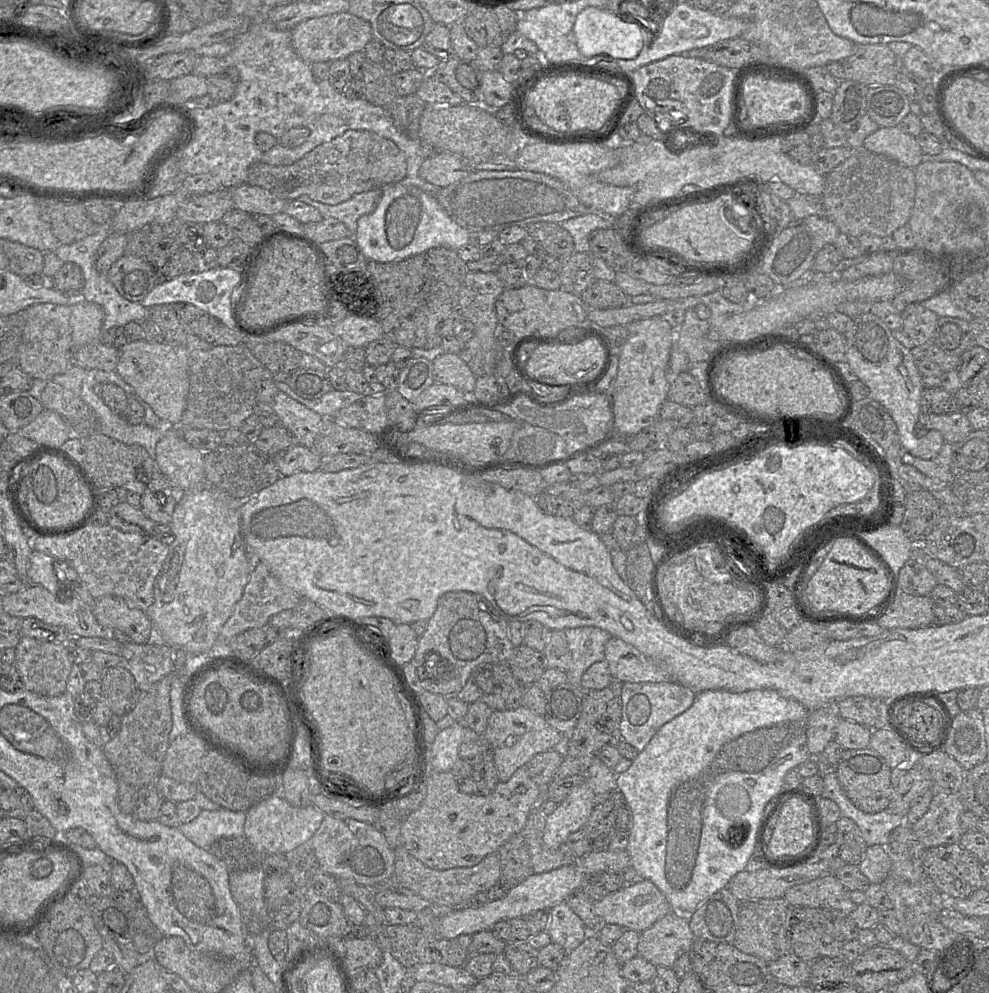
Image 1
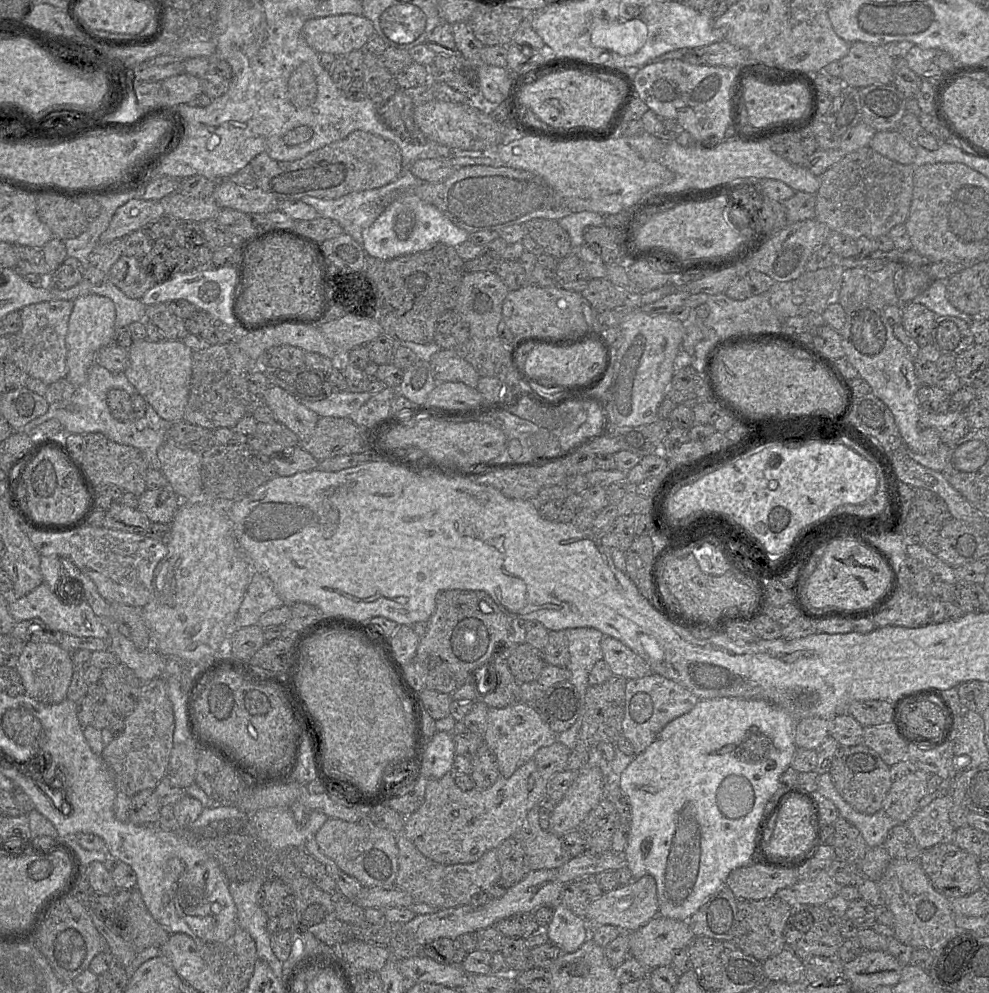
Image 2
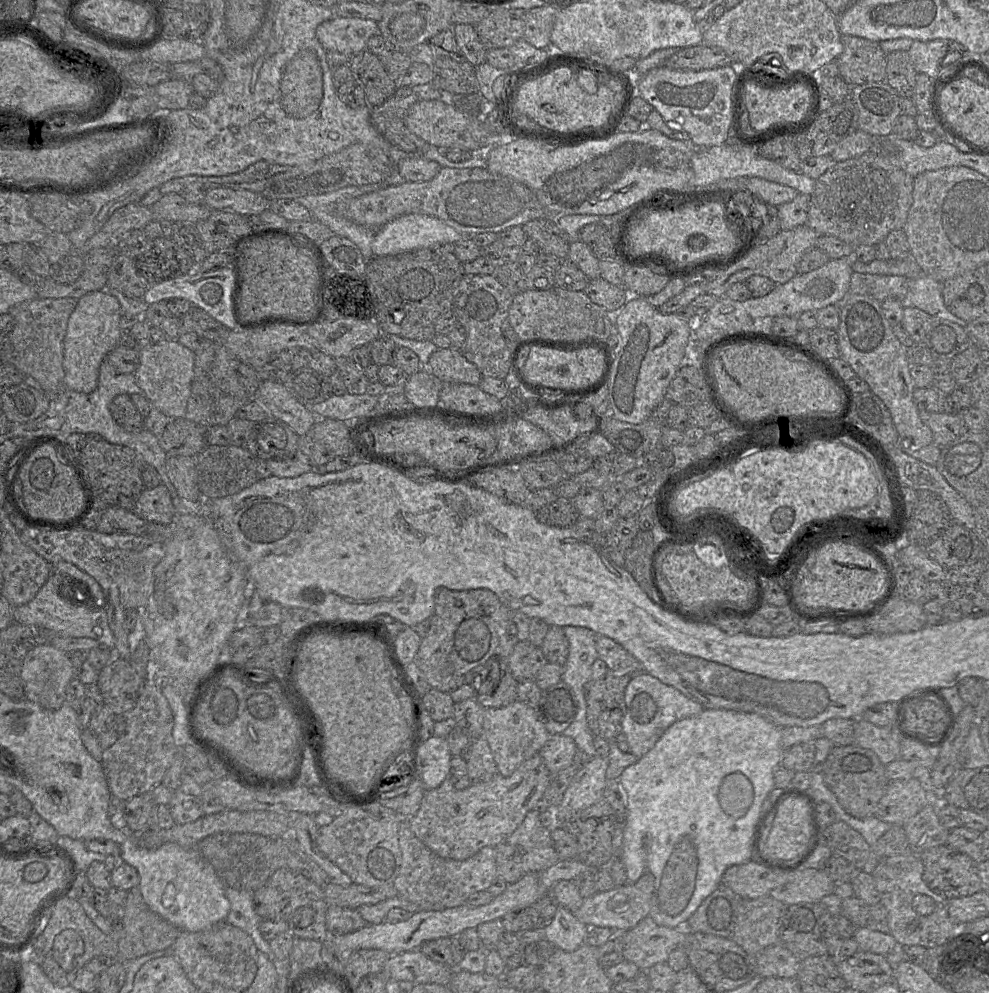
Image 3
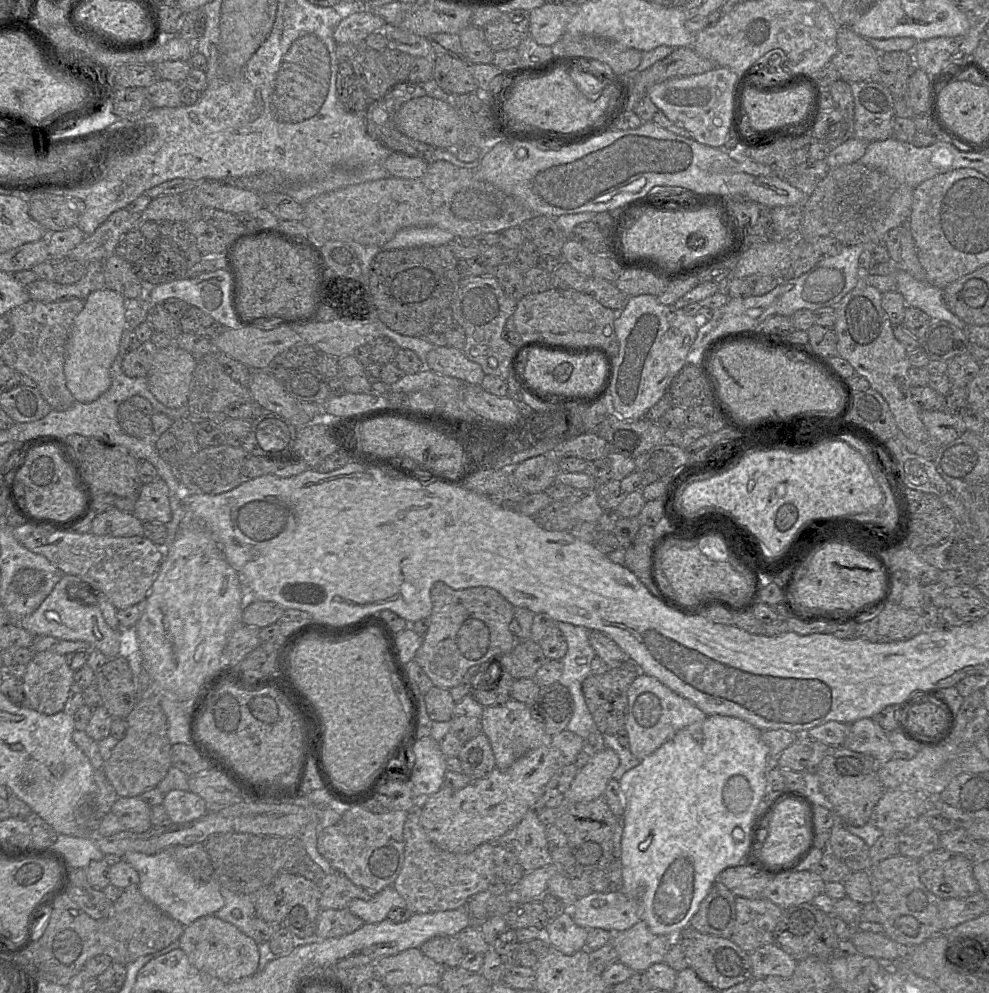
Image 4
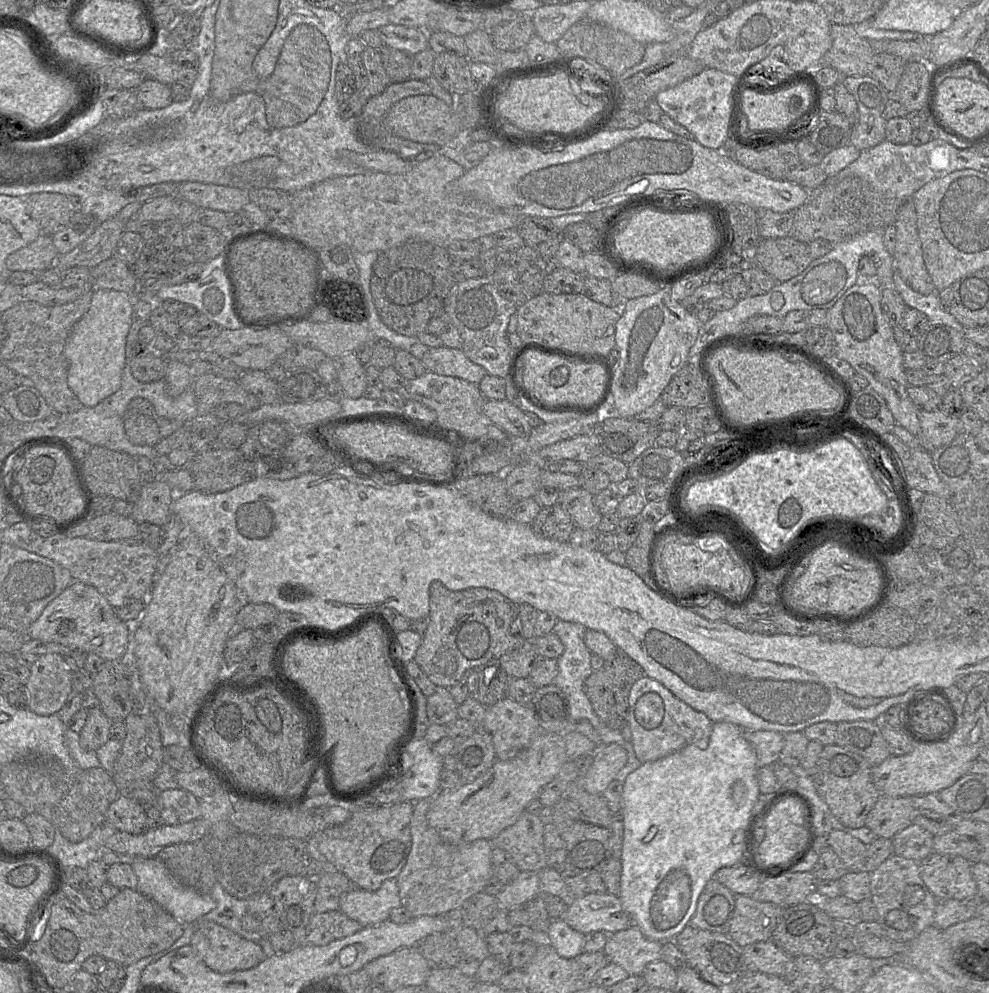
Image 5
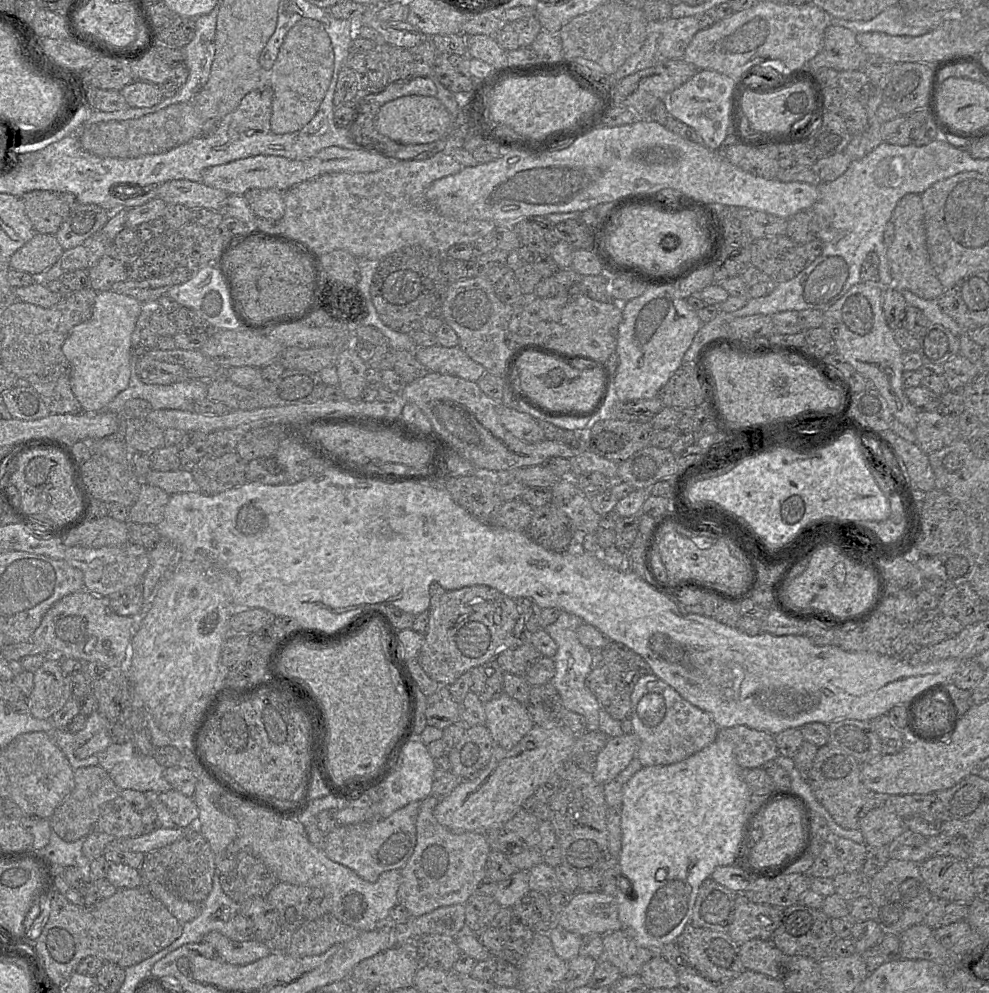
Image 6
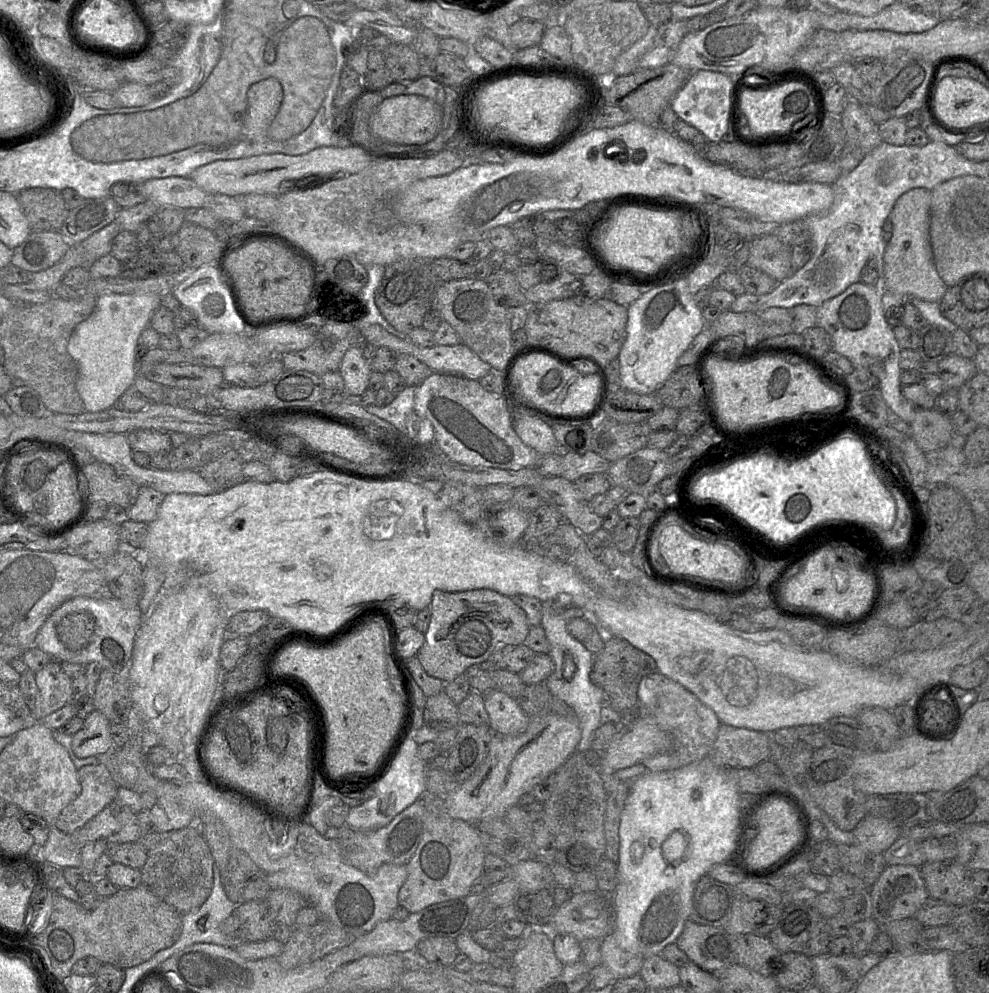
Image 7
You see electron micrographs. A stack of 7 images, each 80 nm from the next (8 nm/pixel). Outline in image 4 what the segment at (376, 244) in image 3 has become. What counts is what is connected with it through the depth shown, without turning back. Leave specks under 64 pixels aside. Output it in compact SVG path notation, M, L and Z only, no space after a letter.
M436 226L406 227L399 230L381 250L444 245L451 243L454 238L451 232Z

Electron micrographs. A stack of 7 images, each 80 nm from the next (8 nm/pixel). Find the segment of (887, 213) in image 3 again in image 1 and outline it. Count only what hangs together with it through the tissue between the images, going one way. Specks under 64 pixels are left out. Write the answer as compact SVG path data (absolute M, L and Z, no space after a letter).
M864 147L856 148L846 160L825 175L825 187L822 193L824 216L832 221L840 232L848 235L891 236L896 229L908 223L914 206L915 192L914 168Z

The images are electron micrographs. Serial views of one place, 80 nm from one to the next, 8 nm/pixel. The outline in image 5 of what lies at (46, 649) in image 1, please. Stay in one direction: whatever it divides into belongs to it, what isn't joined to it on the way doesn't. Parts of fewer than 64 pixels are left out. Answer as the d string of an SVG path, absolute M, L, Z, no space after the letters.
M56 653L44 654L30 667L30 676L24 686L28 694L29 710L41 716L56 714L72 692L72 672L63 656Z

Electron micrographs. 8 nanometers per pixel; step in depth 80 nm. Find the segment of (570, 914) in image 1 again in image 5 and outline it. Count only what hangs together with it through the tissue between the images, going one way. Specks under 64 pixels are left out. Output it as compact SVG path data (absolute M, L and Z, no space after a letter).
M563 919L552 920L544 940L566 959L576 959L584 951L585 935Z

